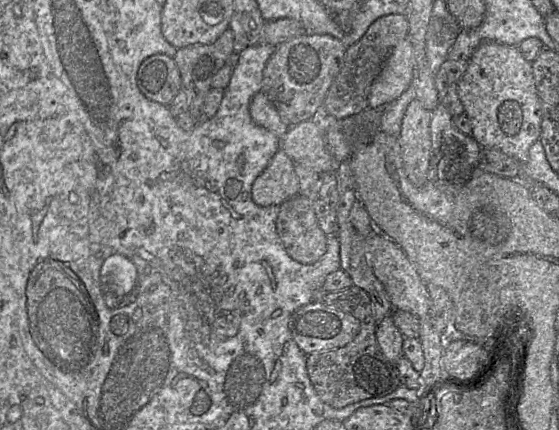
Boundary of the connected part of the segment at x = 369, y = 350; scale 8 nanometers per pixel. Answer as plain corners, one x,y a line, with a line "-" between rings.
352,285
343,290
324,293
321,301
327,306
353,315
360,322
360,330
344,347
307,355
307,372
319,398
333,408
343,408
364,399
382,397
393,392
400,384
398,371
385,357
377,342
377,322
369,295
360,287

